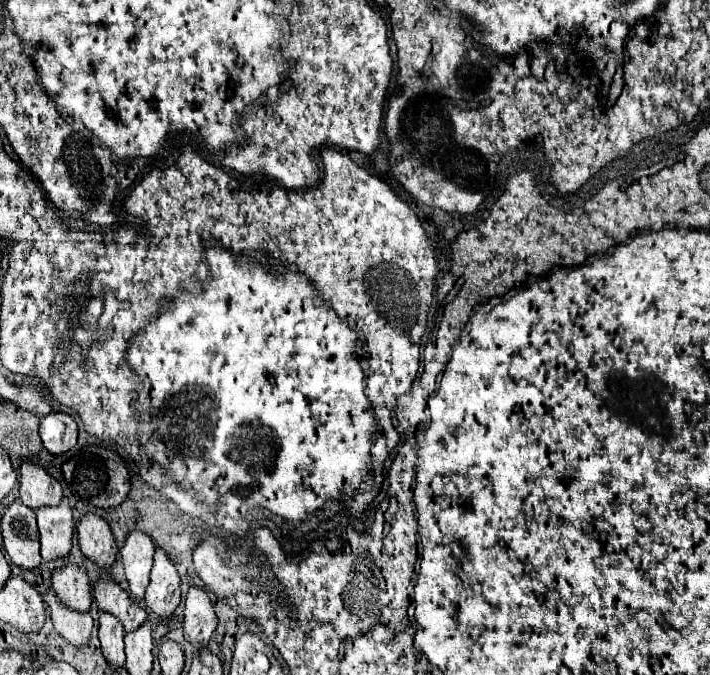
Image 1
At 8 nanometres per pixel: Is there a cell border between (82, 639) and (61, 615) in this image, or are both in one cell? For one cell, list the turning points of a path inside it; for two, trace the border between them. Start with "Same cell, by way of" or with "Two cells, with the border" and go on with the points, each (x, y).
Same cell, by way of (68, 629)

